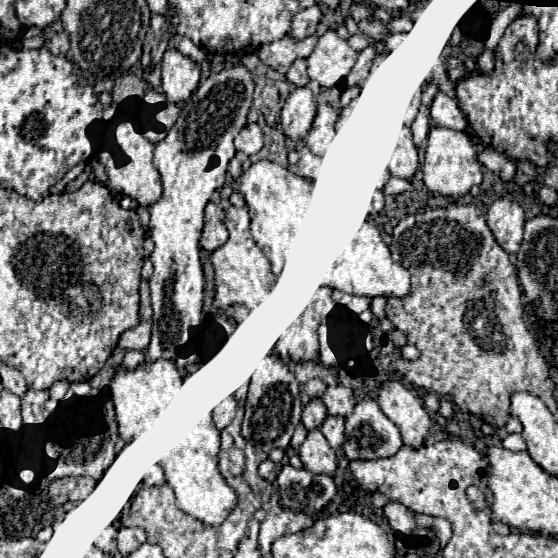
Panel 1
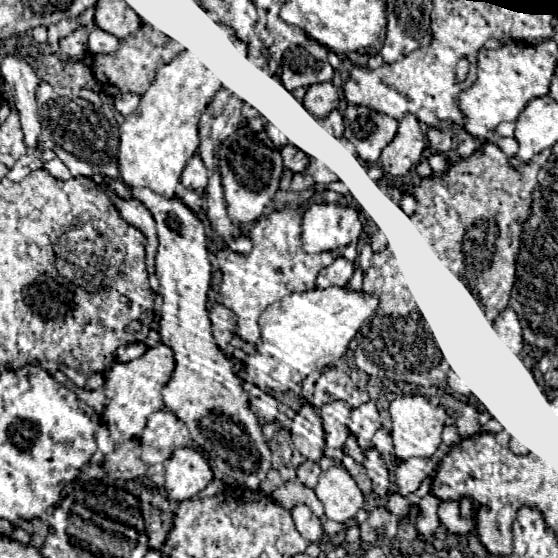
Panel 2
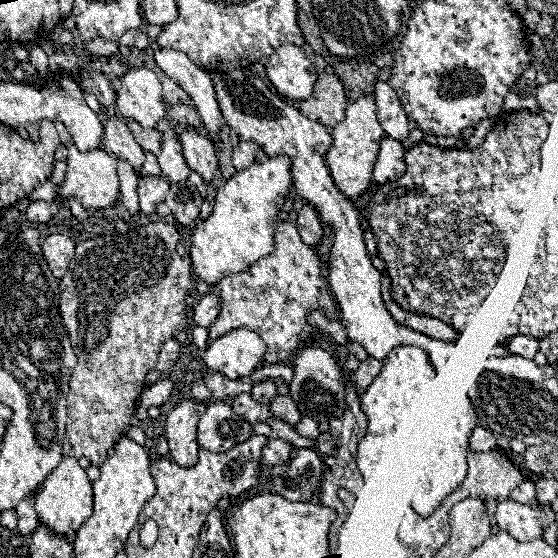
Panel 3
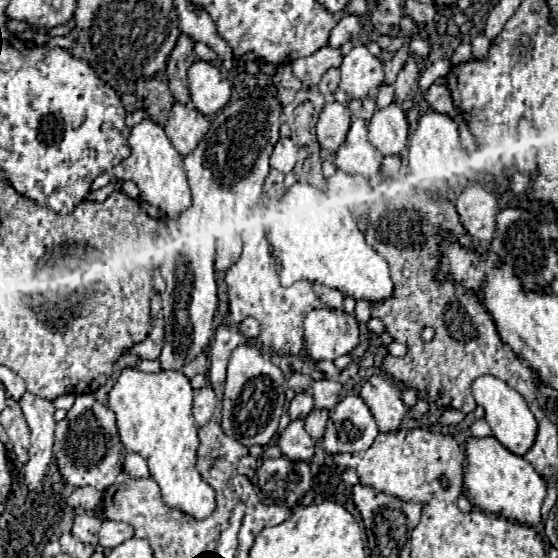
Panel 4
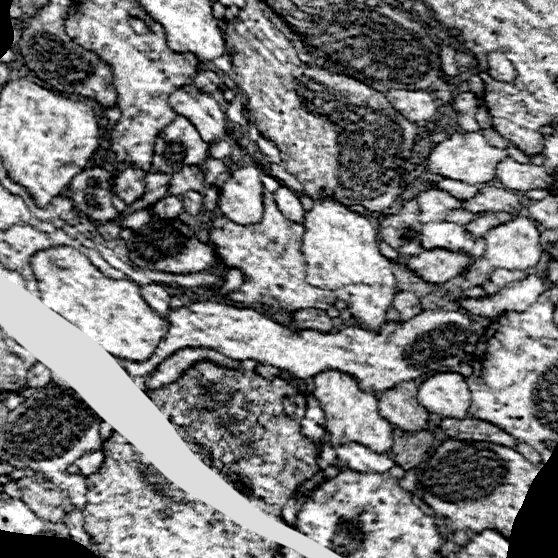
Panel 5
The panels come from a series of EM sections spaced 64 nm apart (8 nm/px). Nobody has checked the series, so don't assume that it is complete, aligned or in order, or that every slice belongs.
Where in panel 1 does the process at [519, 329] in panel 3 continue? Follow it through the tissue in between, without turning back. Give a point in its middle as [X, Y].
[8, 279]

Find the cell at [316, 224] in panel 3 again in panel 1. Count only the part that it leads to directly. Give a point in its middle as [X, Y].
[214, 233]

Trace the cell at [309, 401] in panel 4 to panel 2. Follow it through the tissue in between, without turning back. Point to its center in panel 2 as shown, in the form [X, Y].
[295, 159]

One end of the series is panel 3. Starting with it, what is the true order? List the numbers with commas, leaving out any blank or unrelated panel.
3, 5, 2, 1, 4

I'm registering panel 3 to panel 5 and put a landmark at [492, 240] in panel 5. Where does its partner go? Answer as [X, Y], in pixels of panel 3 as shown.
[151, 117]

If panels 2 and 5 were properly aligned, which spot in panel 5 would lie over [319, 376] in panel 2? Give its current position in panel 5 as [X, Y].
[386, 244]

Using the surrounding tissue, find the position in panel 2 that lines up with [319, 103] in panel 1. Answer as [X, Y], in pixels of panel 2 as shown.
[329, 450]

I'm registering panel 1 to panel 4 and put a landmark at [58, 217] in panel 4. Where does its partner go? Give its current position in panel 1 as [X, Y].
[34, 207]

